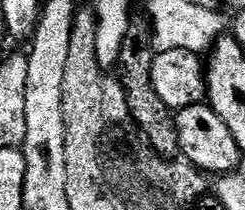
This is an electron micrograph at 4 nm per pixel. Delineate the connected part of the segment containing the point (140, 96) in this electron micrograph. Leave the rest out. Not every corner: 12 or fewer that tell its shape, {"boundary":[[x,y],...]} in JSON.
{"boundary":[[136,17],[117,77],[153,152],[180,152],[173,111],[153,88],[150,21]]}

